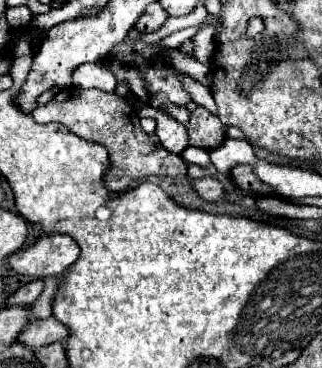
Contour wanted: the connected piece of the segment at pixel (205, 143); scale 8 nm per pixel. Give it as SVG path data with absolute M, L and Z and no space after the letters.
M201 106L191 112L189 122L185 122L185 130L189 136L189 146L197 146L203 150L215 150L227 138L221 120Z

